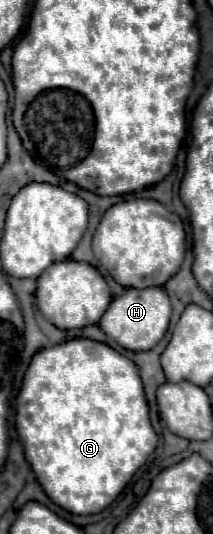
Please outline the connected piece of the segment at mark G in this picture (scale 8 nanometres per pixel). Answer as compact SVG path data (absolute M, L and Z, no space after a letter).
M88 338L66 340L32 356L16 396L16 432L44 494L72 514L98 514L112 504L158 442L150 424L138 366L108 344Z

